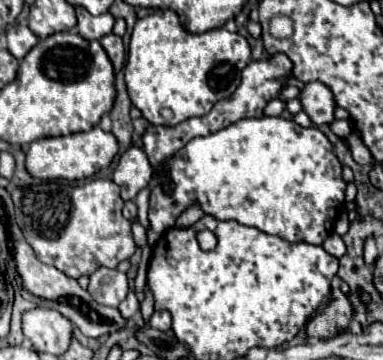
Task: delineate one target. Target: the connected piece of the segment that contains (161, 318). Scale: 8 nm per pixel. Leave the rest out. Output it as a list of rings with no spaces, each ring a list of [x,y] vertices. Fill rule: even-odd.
[[[162,310],[162,312],[154,312],[152,318],[150,318],[150,326],[156,328],[156,330],[162,330],[162,332],[168,330],[170,324],[172,324],[172,318],[170,318],[170,314],[168,314],[166,310]]]

